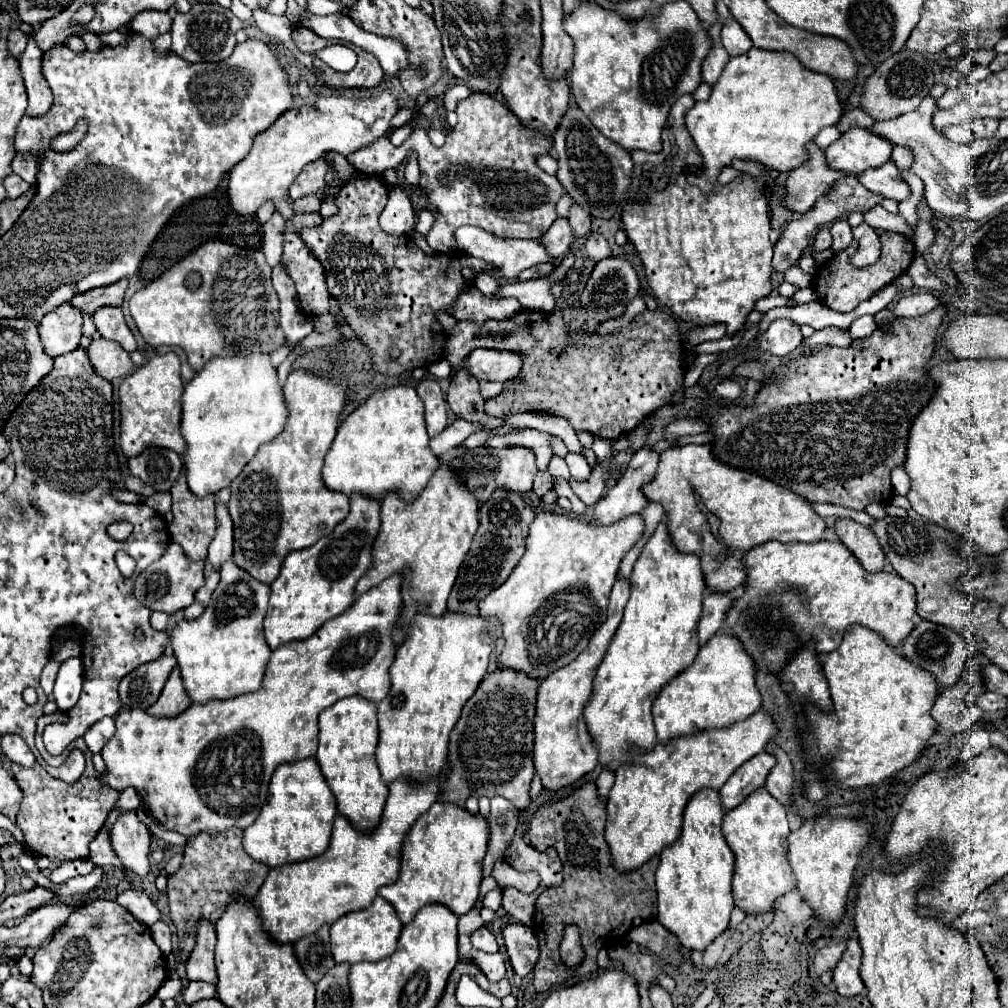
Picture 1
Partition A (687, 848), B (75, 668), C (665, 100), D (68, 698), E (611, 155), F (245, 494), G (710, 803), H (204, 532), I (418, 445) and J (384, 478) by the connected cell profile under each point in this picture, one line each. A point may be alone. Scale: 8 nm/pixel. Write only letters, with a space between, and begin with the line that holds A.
A G
B D
C
E
F
H
I J

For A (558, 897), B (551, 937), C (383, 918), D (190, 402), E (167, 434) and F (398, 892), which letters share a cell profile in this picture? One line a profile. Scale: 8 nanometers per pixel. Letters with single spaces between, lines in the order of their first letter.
A B
C
D
E
F

